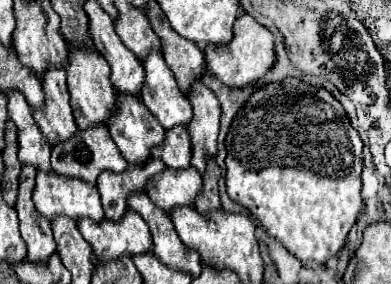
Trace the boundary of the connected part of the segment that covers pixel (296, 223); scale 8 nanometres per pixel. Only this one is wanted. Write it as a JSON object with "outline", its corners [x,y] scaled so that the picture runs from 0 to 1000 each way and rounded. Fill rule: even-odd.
{"outline":[[[737,275],[721,296],[685,296],[675,310],[660,310],[634,345],[629,373],[593,423],[588,465],[578,479],[578,521],[583,521],[583,549],[578,549],[578,655],[583,655],[583,690],[598,711],[609,711],[624,732],[634,732],[639,754],[680,803],[685,831],[701,838],[706,852],[716,852],[772,930],[783,930],[783,923],[798,915],[798,923],[829,937],[844,908],[854,908],[854,901],[870,894],[870,880],[885,859],[885,831],[890,831],[895,803],[910,789],[910,761],[916,761],[916,746],[931,725],[926,718],[926,690],[921,690],[921,669],[926,669],[926,634],[921,634],[921,613],[926,613],[926,514],[931,507],[926,507],[916,465],[895,444],[895,423],[890,423],[880,380],[870,373],[864,352],[854,352],[839,331],[839,317],[829,317],[829,310],[798,310],[798,303],[788,303],[783,289],[772,289],[762,275]]]}

